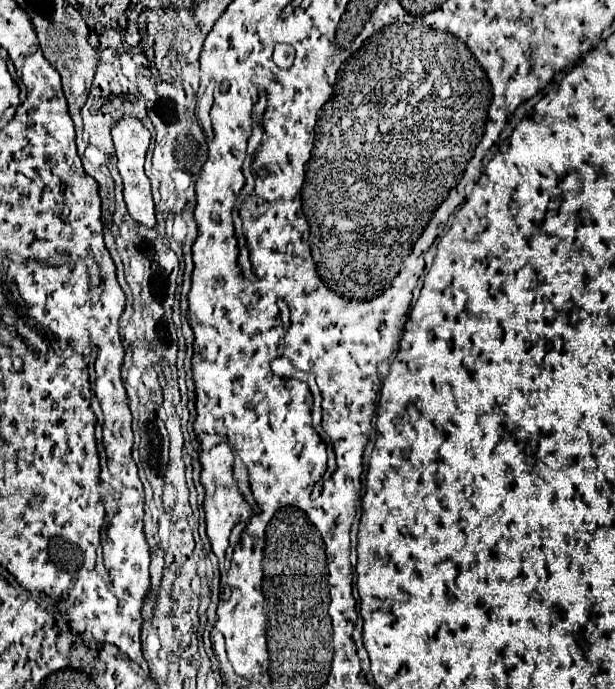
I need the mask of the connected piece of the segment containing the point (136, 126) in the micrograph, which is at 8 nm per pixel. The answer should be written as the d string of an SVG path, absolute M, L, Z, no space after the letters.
M125 115L125 117L117 119L115 127L111 129L111 135L113 135L113 143L115 143L115 153L117 153L117 159L119 159L117 167L119 167L119 173L121 173L121 177L123 177L123 183L125 183L123 195L125 195L125 203L127 203L129 215L131 215L137 223L141 223L143 227L155 229L155 227L157 227L157 219L155 219L155 207L153 207L151 185L149 185L147 175L143 173L143 163L145 163L145 153L147 153L149 141L151 141L151 133L149 133L149 129L141 123L141 119Z

